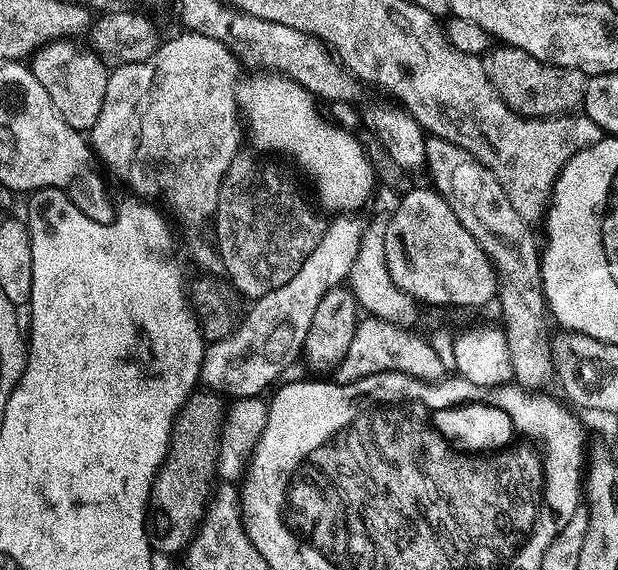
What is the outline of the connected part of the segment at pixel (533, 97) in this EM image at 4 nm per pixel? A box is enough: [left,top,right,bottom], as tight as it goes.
[482,43,588,117]

